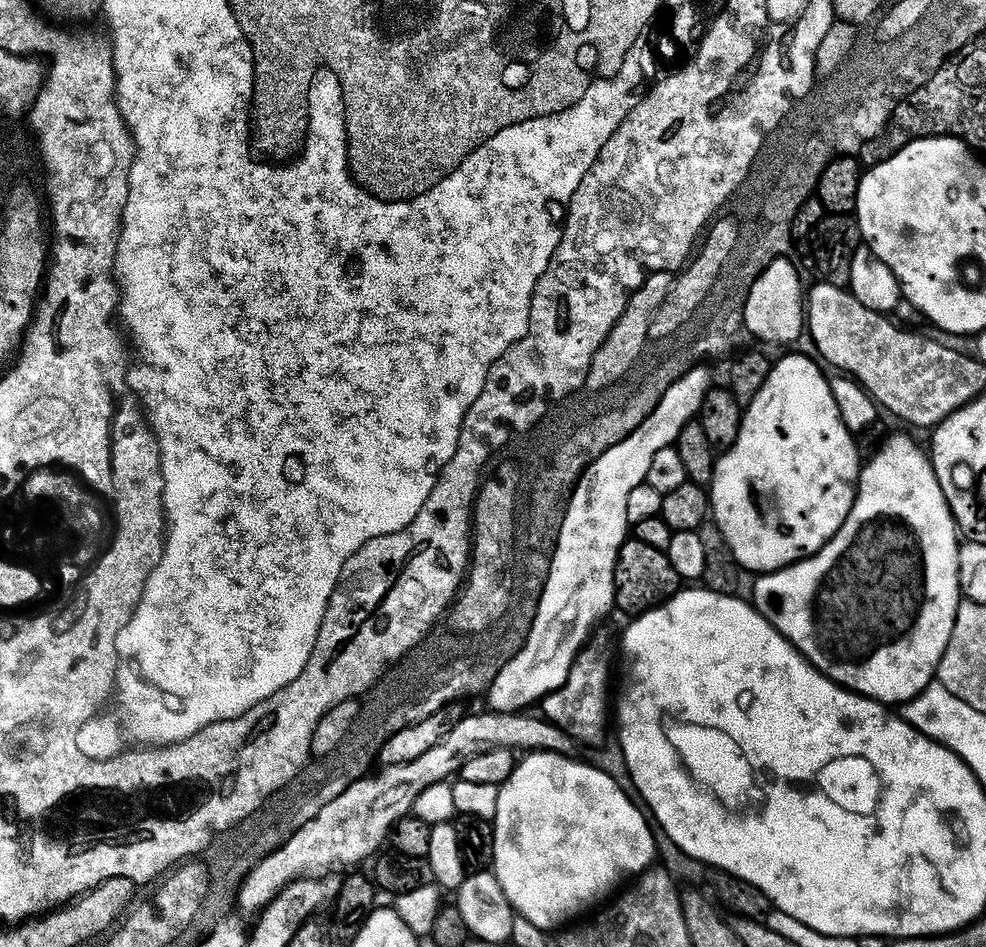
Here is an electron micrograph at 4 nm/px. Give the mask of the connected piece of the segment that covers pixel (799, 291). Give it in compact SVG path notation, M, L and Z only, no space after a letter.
M777 258L750 288L744 307L743 327L750 335L757 336L758 339L765 340L768 344L792 344L799 338L800 332L802 336L806 328L806 291L804 292L803 286L800 285L800 276L788 258Z

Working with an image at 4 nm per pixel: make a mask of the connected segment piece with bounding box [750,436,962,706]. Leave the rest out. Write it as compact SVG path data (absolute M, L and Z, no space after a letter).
M892 436L885 444L883 441L877 452L861 467L856 497L846 522L842 522L840 529L813 556L805 556L803 560L797 560L787 568L777 568L775 572L757 575L752 585L750 603L753 608L760 611L762 618L766 618L766 622L770 622L774 630L783 634L823 676L836 684L841 684L851 692L870 696L885 706L899 706L913 700L926 685L933 683L936 667L946 650L946 642L950 642L950 630L954 630L954 618L962 599L959 582L960 545L956 519L948 509L948 503L942 494L942 486L938 486L938 478L932 469L929 453L925 449L923 452L908 436Z

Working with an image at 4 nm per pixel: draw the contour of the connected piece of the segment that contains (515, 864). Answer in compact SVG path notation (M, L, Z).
M539 750L521 755L512 773L499 785L496 819L492 821L494 854L490 868L498 886L515 915L529 919L543 930L567 925L576 918L571 916L578 915L595 900L603 901L603 896L623 876L632 878L653 867L652 859L656 856L653 825L641 805L620 789L610 773L572 758L562 752Z

